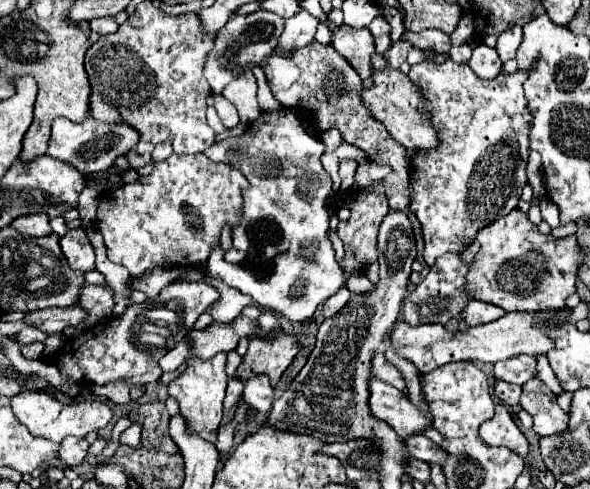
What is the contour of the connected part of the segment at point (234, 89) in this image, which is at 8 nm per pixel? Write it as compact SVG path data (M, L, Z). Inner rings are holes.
M244 72L244 76L240 76L232 84L228 84L228 88L224 88L224 92L222 92L222 96L236 106L240 120L246 126L252 124L252 120L256 120L262 114L258 100L256 100L256 90L258 90L258 84L256 84L254 74Z

